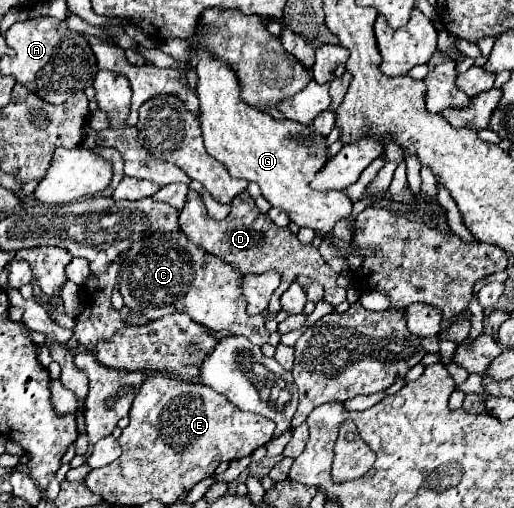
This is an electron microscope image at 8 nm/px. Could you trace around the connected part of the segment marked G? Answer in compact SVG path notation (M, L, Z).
M197 47L195 57L195 93L199 97L199 125L207 153L219 159L229 175L257 183L271 207L285 211L299 227L309 227L321 237L331 237L333 223L351 213L351 201L343 191L315 191L309 187L313 175L327 161L325 137L315 135L311 125L275 121L271 115L245 103L233 67L211 55L211 51L205 51L205 47Z

